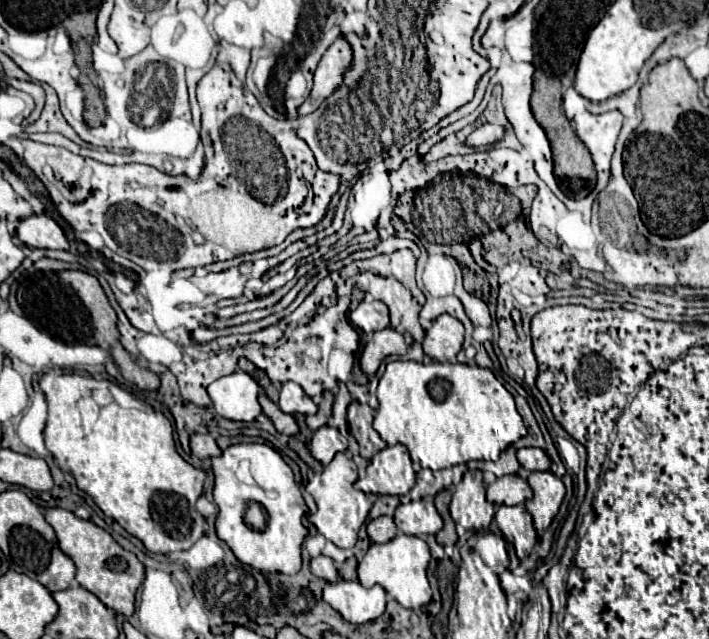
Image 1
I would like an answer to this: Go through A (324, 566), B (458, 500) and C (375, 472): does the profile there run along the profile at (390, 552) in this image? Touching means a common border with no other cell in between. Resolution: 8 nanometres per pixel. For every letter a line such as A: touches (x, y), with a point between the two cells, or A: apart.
A: apart
B: apart
C: apart

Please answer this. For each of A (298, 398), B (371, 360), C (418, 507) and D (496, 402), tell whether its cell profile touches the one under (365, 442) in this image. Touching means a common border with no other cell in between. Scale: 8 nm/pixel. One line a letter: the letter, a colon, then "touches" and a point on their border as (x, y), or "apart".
A: apart
B: apart
C: apart
D: touches (377, 432)

